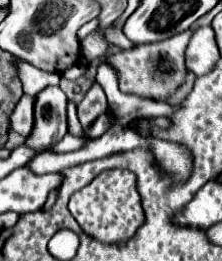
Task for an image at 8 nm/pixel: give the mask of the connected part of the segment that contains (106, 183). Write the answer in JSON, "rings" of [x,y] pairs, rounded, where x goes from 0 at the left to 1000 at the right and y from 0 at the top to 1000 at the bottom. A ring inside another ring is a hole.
{"rings":[[[500,648],[437,670],[392,716],[329,739],[329,755],[311,762],[311,808],[392,900],[500,939],[581,923],[653,854],[653,808],[635,793],[635,755],[617,732],[617,678],[572,648]]]}

